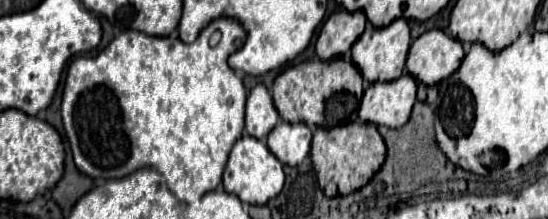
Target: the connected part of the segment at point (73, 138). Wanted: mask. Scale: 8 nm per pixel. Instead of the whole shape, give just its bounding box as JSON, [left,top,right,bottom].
[61,17,247,203]

